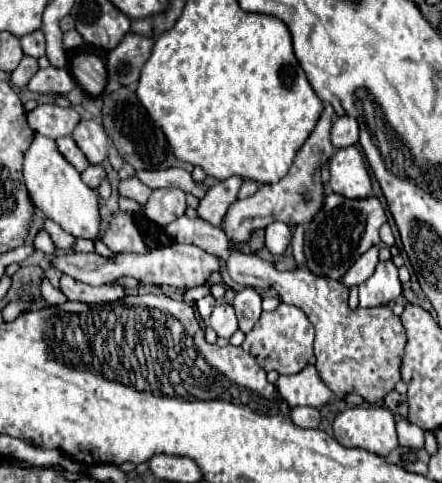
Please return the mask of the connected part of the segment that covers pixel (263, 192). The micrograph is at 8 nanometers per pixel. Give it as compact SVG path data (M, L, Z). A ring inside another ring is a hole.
M324 103L324 111L322 111L322 117L320 117L316 129L306 139L306 143L298 149L296 159L294 159L290 171L286 173L286 177L282 177L278 183L262 185L252 197L234 201L228 207L228 213L220 227L224 229L224 233L232 245L236 245L236 247L244 245L252 237L254 231L266 229L274 221L284 221L288 227L296 227L296 225L306 225L312 221L312 217L316 217L316 213L320 211L320 205L324 205L324 197L326 197L326 187L322 183L320 169L322 169L324 161L332 155L332 151L336 151L330 143L330 127L332 127L334 117L336 117L336 113L334 113L332 105Z

